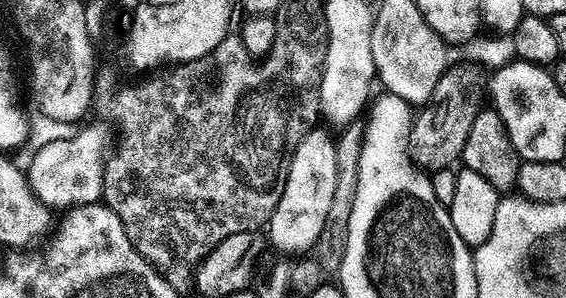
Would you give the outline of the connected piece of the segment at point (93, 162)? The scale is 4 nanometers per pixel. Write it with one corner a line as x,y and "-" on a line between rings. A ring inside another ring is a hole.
81,127
74,138
69,140
59,140
49,144
39,145
35,149
28,168
26,164
26,175
28,185
32,188
32,193
41,200
50,210
67,210
78,204
95,204
104,195
104,161
105,154
104,140
100,137
100,132
96,128

